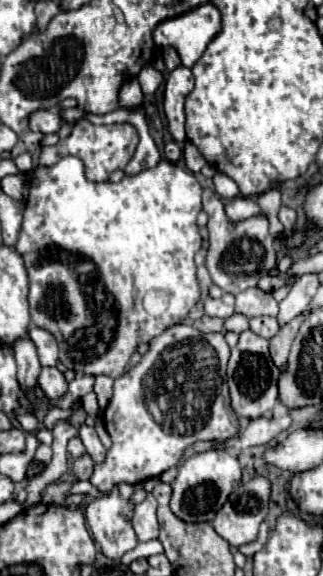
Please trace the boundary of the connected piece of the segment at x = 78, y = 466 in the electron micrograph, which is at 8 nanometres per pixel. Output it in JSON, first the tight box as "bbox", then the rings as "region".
{"bbox":[73,452,93,480],"region":[[[85,452],[83,456],[75,458],[75,464],[73,464],[73,474],[77,480],[89,480],[91,474],[93,474],[93,460],[91,456]]]}

